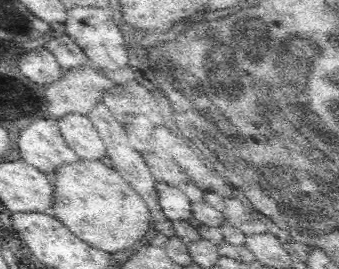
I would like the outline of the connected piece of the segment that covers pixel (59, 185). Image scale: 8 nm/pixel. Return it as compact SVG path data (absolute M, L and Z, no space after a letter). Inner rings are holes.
M80 160L68 165L60 165L54 171L56 179L54 179L54 195L56 195L56 217L78 237L86 239L86 243L94 245L96 249L108 251L108 253L116 253L122 249L132 249L139 245L138 241L142 241L142 237L148 233L150 227L150 211L146 209L142 197L120 177L118 171L106 167L100 161Z

